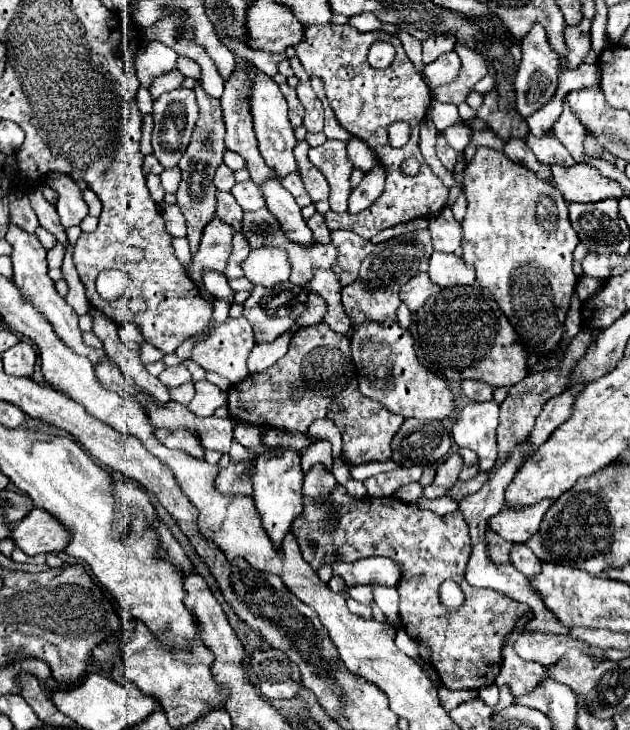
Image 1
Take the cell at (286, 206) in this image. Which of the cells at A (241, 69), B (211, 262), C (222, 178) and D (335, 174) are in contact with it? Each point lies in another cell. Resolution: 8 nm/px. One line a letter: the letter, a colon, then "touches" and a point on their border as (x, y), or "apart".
A: touches (267, 178)
B: apart
C: apart
D: apart

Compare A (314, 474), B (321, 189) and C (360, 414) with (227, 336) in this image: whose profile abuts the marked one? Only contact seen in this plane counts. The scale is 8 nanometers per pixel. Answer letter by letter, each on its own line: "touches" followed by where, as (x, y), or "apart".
A: apart
B: apart
C: touches (240, 380)

